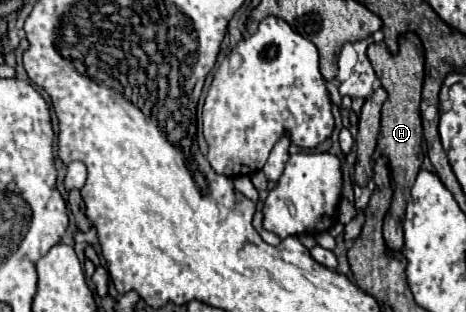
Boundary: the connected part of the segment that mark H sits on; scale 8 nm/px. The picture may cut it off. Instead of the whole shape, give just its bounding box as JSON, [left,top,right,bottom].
[367,33,425,251]

